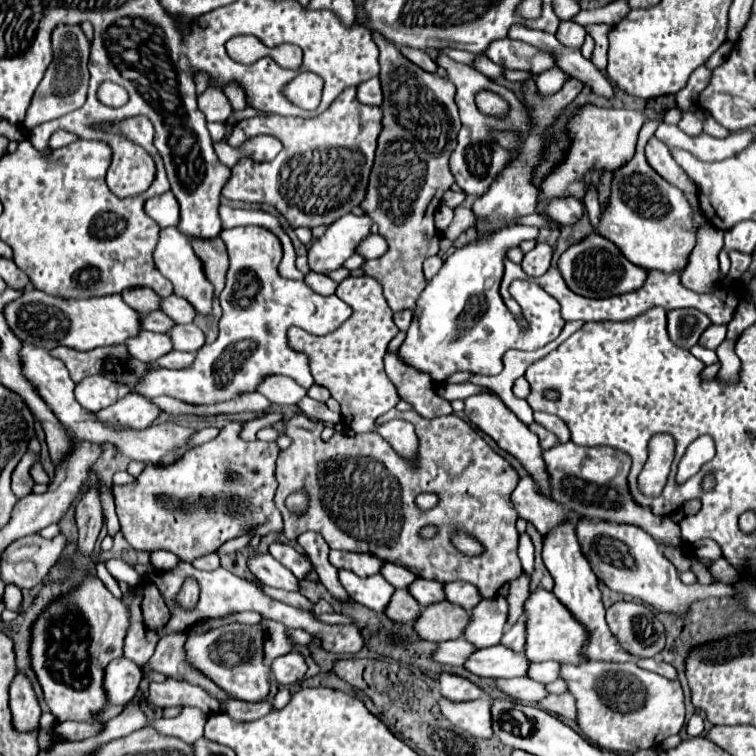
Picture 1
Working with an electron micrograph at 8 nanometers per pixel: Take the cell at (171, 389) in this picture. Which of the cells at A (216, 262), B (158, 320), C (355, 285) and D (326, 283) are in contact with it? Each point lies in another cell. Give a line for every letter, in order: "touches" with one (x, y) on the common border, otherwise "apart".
A: touches (228, 263)
B: apart
C: touches (316, 334)
D: touches (317, 291)

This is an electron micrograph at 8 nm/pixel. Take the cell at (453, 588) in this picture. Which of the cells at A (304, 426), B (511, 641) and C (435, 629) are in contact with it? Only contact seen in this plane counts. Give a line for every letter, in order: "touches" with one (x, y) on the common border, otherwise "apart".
A: touches (468, 583)
B: apart
C: touches (457, 605)

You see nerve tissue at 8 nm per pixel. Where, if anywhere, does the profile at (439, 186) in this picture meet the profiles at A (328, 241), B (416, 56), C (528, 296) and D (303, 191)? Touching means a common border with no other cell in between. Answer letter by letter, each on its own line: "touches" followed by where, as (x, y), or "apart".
A: touches (369, 218)
B: touches (414, 63)
C: touches (420, 294)
D: touches (375, 154)

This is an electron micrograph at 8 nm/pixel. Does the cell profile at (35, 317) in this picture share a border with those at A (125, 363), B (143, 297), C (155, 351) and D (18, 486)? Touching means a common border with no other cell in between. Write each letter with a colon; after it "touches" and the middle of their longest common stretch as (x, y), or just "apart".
A: touches (87, 349)
B: touches (129, 306)
C: touches (132, 336)
D: apart

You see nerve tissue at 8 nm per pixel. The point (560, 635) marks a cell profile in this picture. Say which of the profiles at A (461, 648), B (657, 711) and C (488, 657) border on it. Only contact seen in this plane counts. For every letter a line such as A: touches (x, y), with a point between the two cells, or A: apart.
A: apart
B: touches (573, 663)
C: touches (526, 657)

